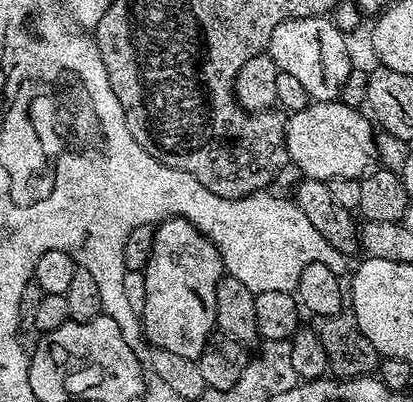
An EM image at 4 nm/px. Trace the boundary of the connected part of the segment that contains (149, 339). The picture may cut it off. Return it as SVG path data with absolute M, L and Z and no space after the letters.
M179 216L170 217L154 229L155 241L143 268L145 280L145 310L141 317L143 334L148 345L181 354L181 358L198 361L201 350L216 331L217 282L225 275L219 248L201 230Z

